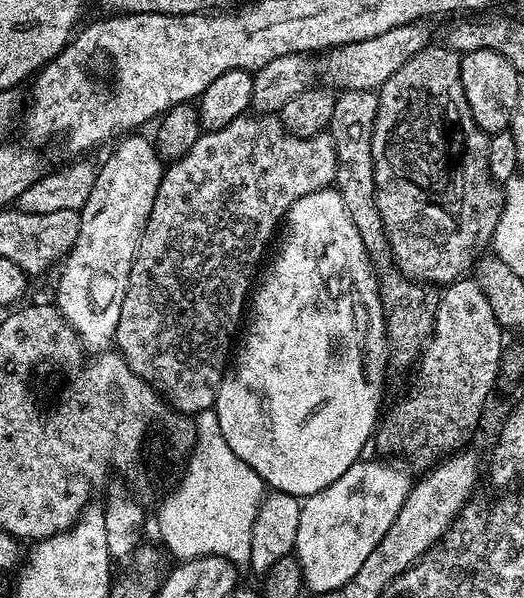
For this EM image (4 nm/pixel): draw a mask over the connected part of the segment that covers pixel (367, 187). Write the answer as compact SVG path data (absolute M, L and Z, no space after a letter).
M346 90L336 94L334 116L330 116L327 133L332 135L334 152L336 153L335 189L339 190L346 208L350 212L350 220L354 220L354 228L358 228L358 236L362 236L362 244L373 263L380 264L390 254L388 238L384 234L384 225L376 207L376 185L374 184L374 156L372 155L372 133L374 120L378 116L378 94L374 90Z

